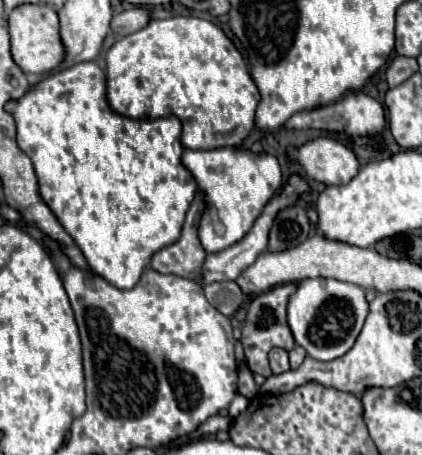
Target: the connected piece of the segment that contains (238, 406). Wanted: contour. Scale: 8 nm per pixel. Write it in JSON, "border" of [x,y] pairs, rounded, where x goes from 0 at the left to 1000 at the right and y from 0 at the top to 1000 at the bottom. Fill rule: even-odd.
{"border":[[[562,864],[543,892],[543,914],[550,919],[559,919],[573,903],[578,903],[578,899],[583,899],[588,888],[590,877]]]}

